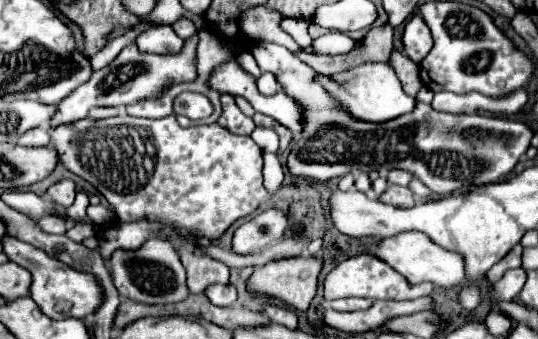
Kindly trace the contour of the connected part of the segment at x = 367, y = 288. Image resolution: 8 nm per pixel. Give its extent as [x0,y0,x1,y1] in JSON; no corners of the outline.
[324,254,432,300]

